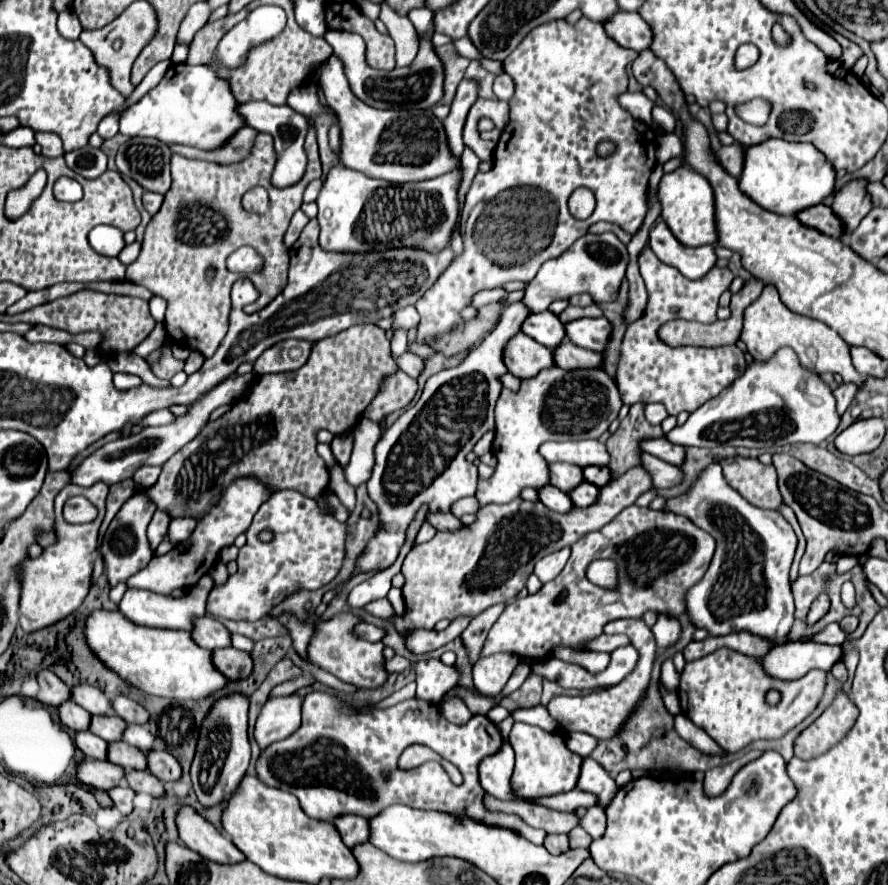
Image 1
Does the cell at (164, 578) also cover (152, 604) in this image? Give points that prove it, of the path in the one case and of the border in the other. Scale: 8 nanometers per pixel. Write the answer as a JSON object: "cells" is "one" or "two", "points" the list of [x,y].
{"cells":"two","points":[[128,588],[143,589],[153,591],[157,594],[171,596]]}

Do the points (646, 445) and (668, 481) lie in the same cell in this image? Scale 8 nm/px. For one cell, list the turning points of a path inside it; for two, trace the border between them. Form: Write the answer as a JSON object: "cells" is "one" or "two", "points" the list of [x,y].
{"cells":"two","points":[[641,452],[652,454],[654,455],[654,457],[658,457],[658,459],[661,459],[666,463],[671,463],[672,465],[679,466]]}

